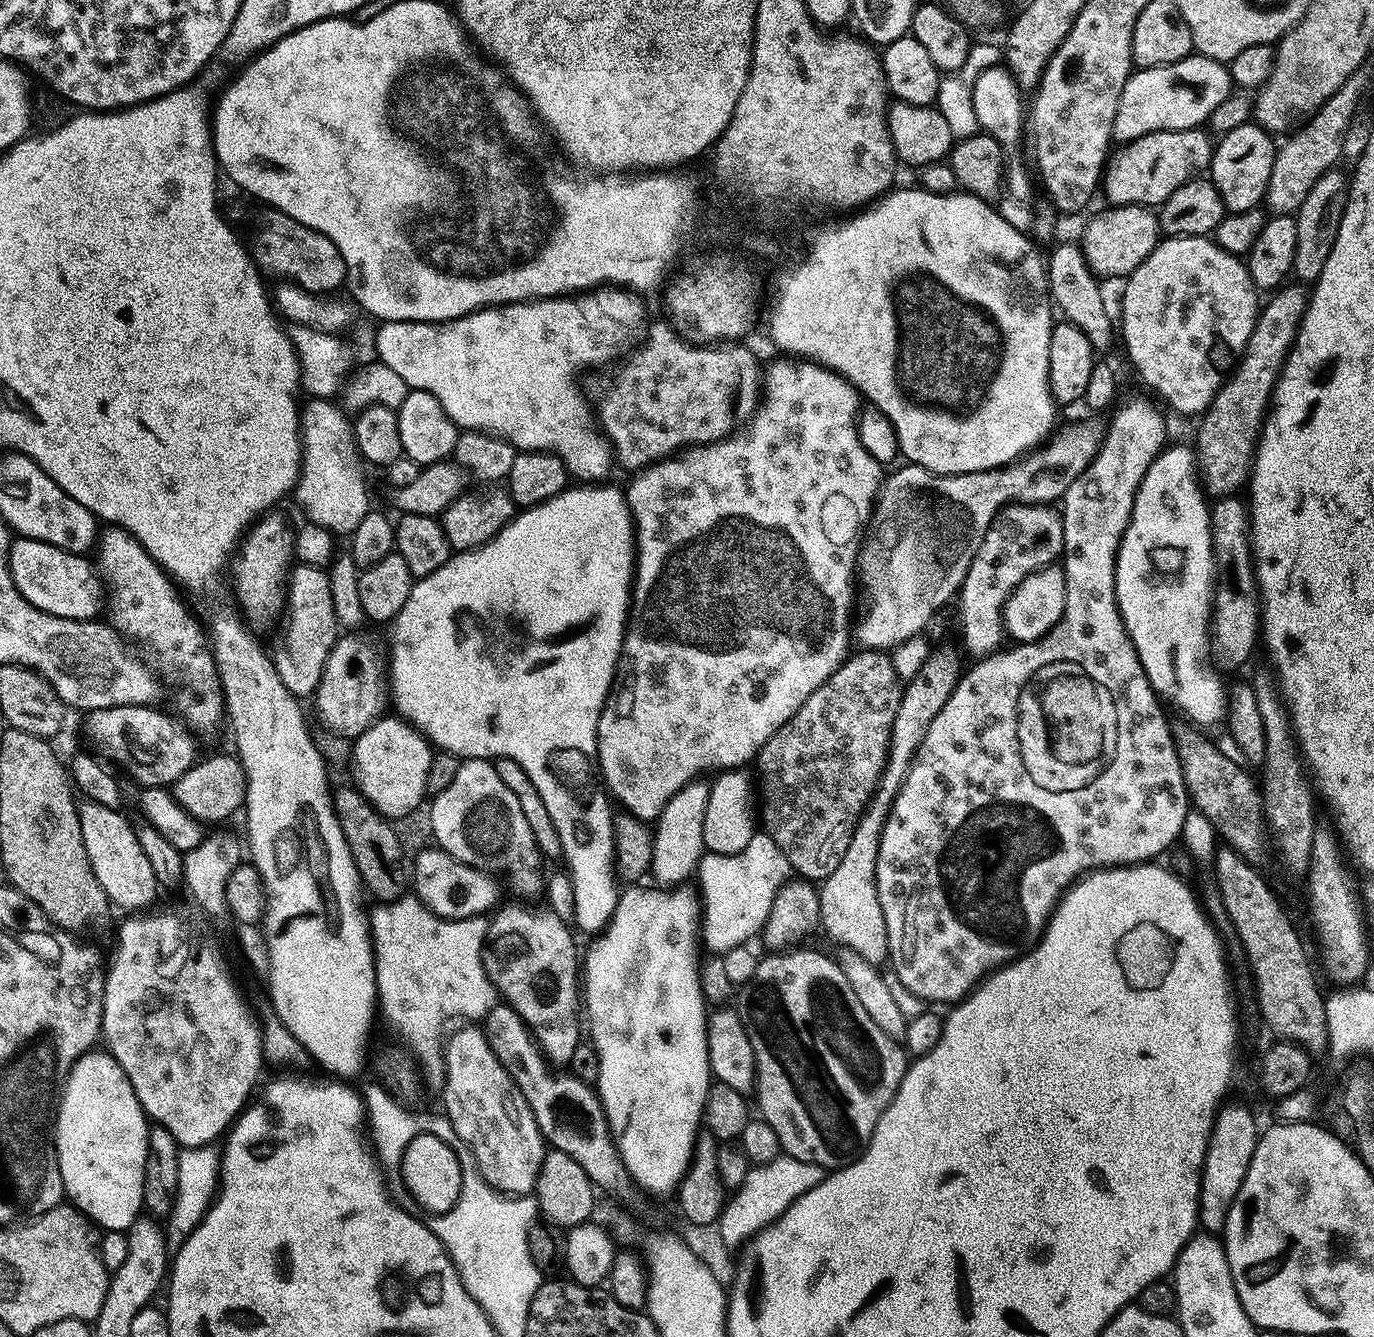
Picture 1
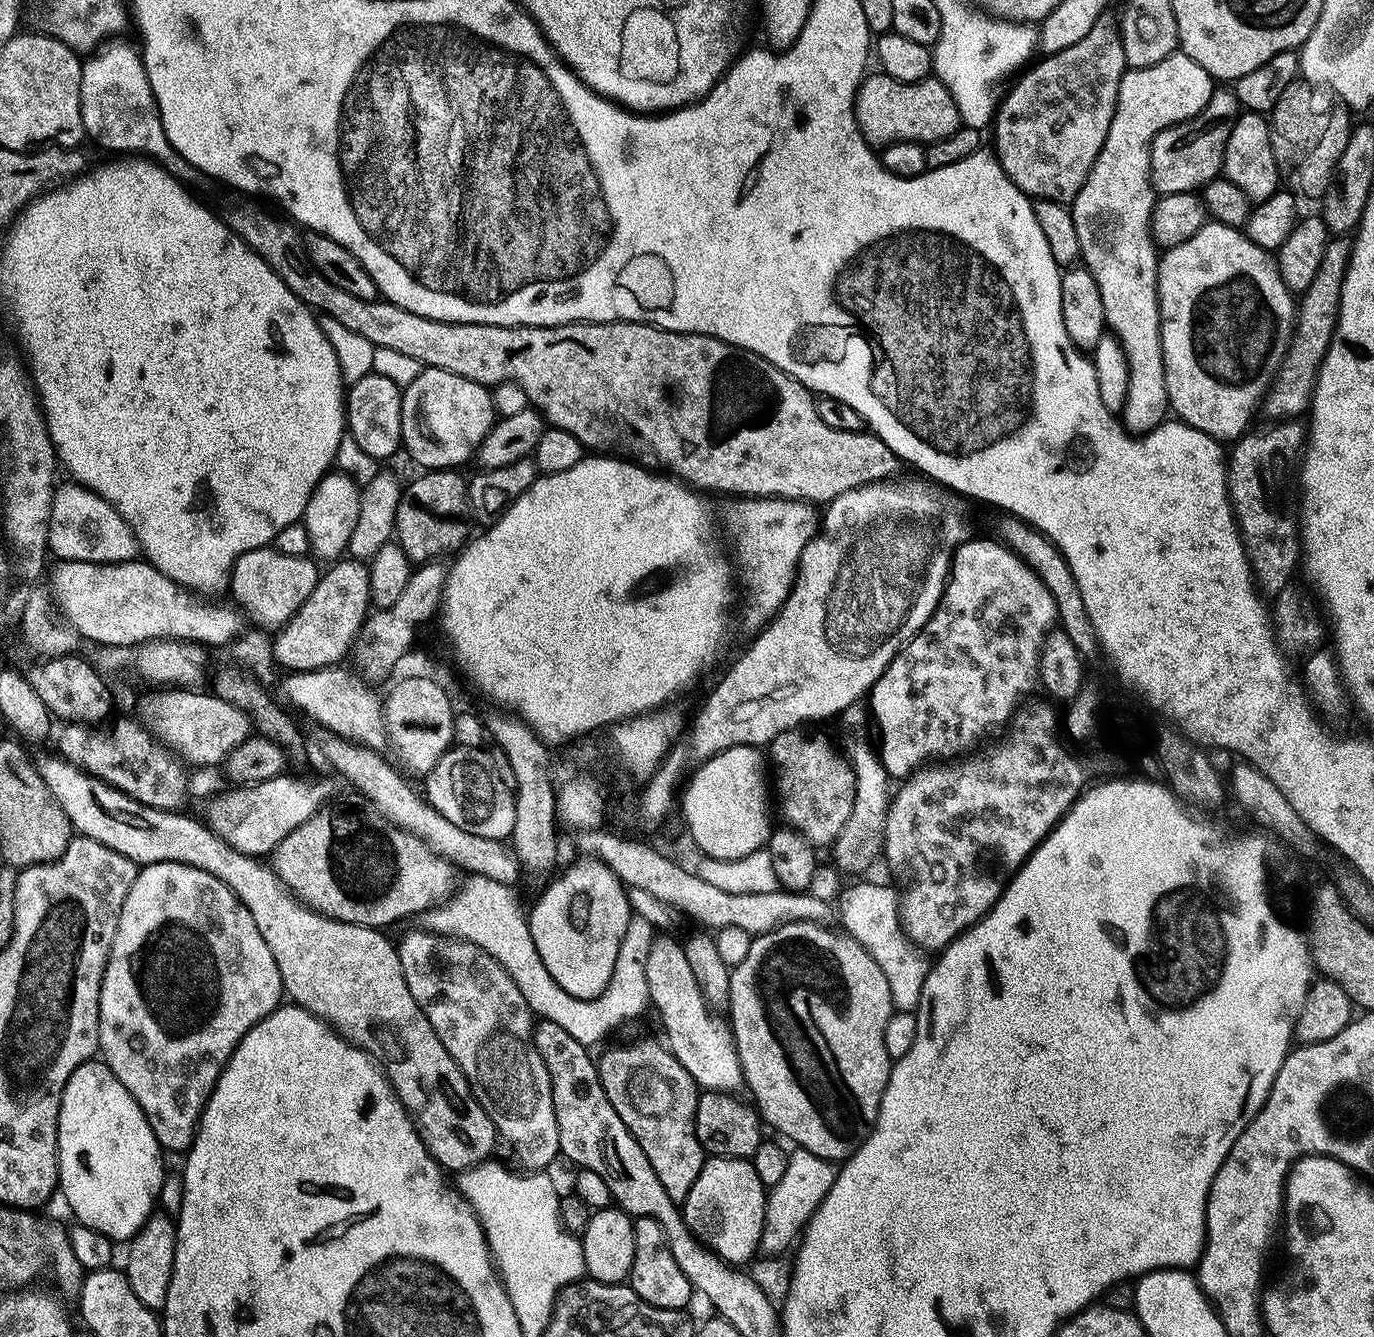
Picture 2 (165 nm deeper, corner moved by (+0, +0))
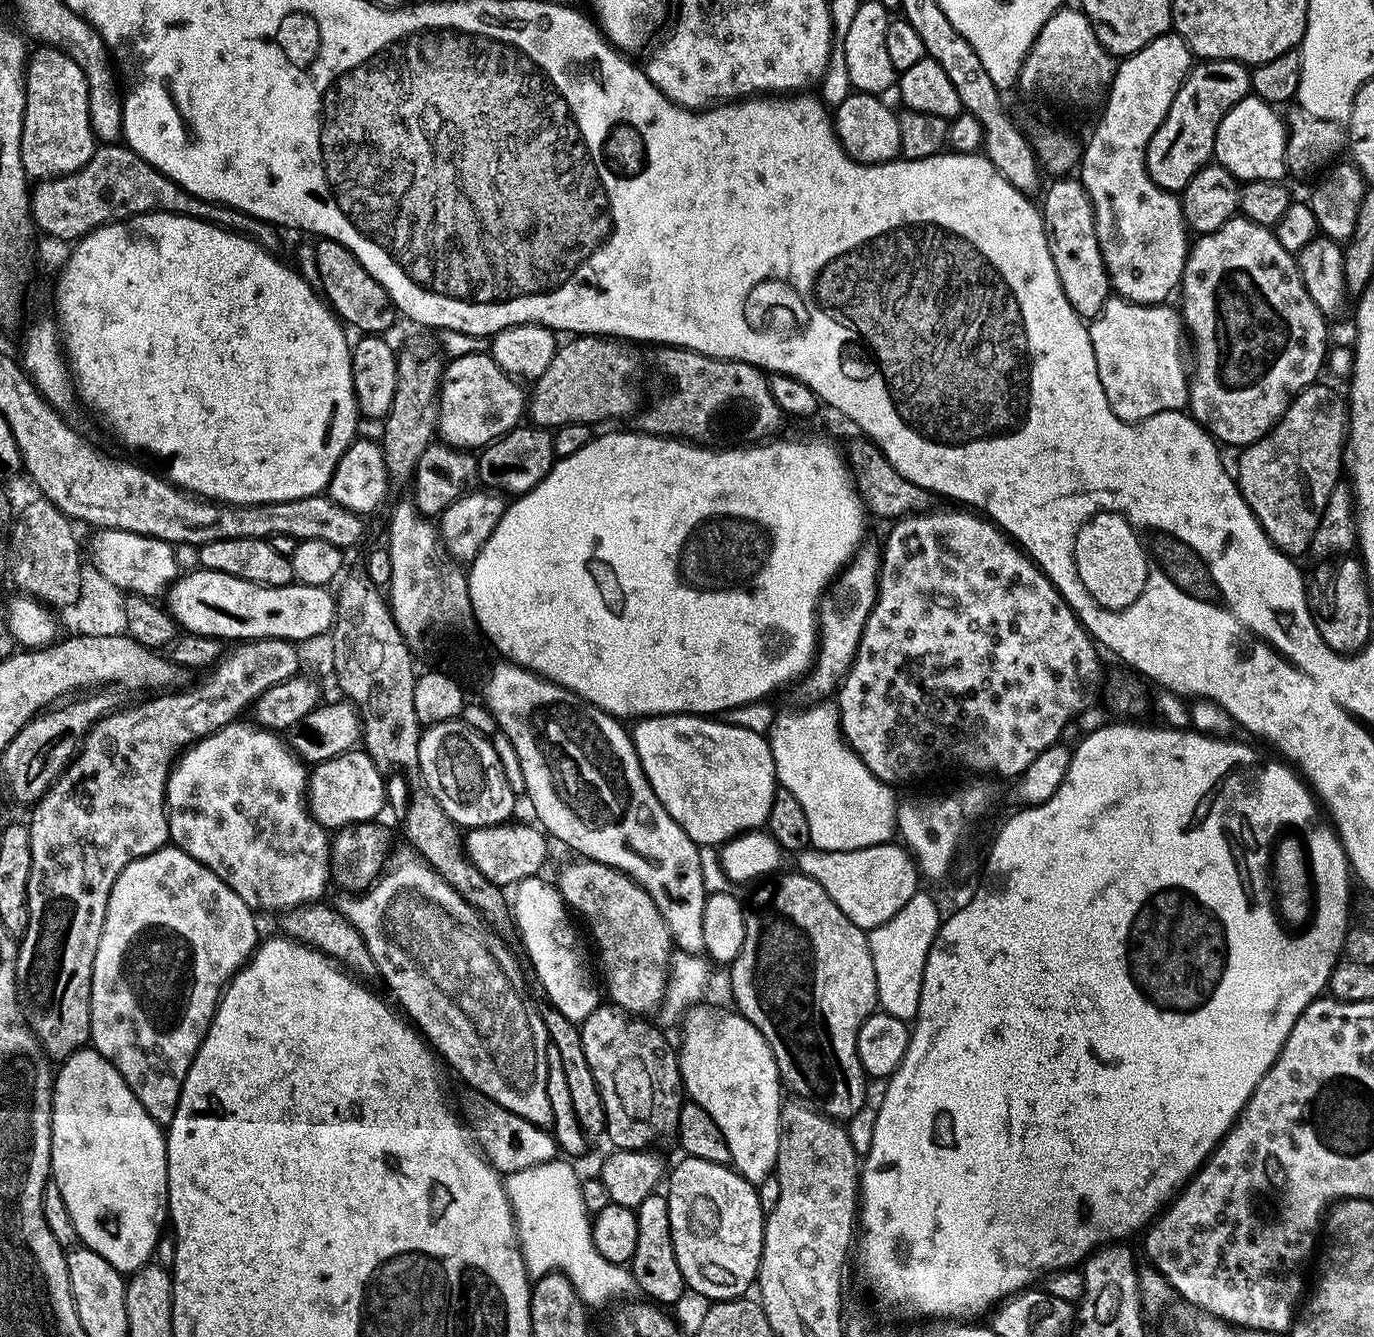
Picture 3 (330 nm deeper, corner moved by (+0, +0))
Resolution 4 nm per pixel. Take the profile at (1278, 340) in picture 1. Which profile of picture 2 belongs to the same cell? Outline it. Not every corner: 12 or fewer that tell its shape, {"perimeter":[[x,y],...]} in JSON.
{"perimeter":[[1329,239],[1299,293],[1288,354],[1265,391],[1269,421],[1309,411],[1352,240]]}

